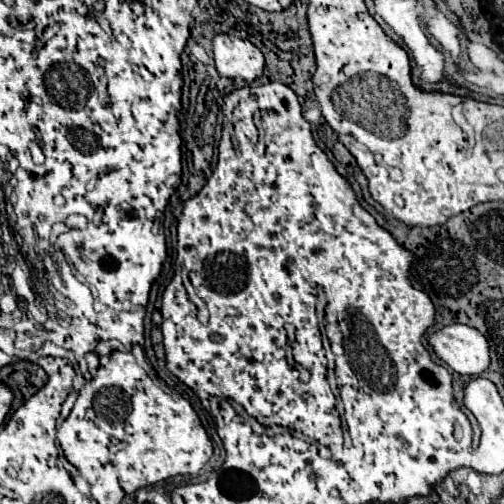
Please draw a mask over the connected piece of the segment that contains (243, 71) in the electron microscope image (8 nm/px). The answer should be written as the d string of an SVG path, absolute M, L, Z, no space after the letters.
M219 33L213 39L215 67L223 77L241 77L253 81L263 75L263 53L247 39L239 39L227 33Z

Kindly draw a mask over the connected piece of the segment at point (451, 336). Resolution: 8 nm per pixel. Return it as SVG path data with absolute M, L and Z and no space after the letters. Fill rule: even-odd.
M451 324L429 335L429 343L435 353L461 375L479 375L491 365L489 341L475 328Z

